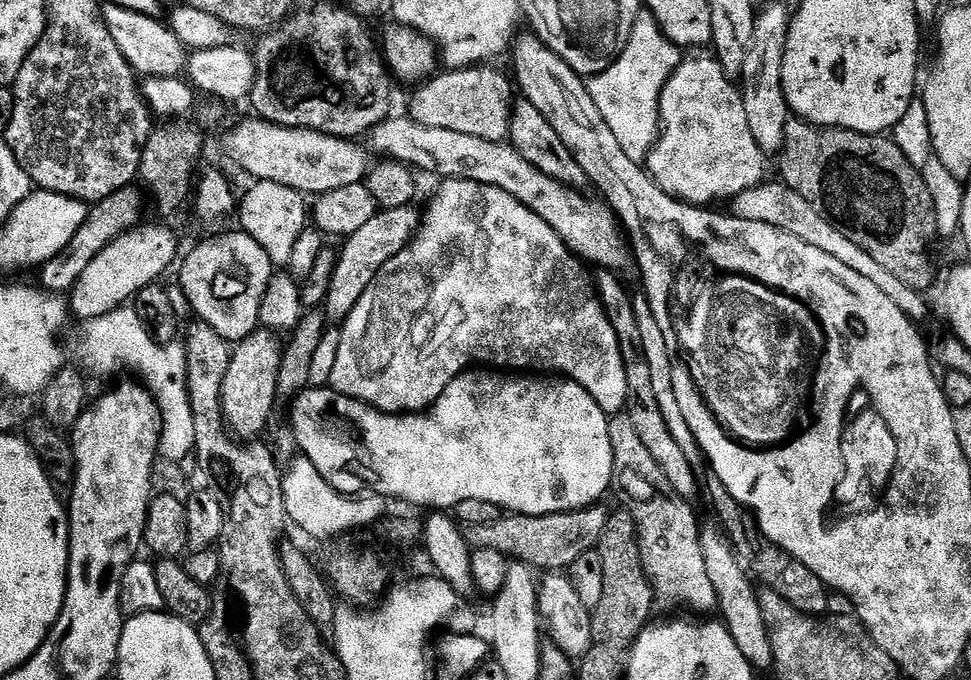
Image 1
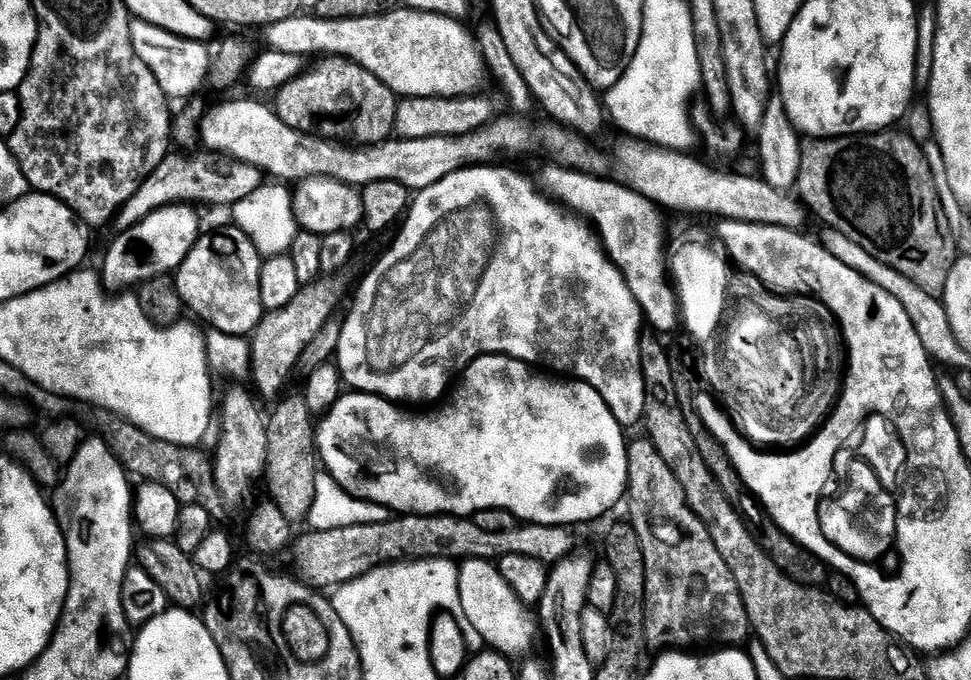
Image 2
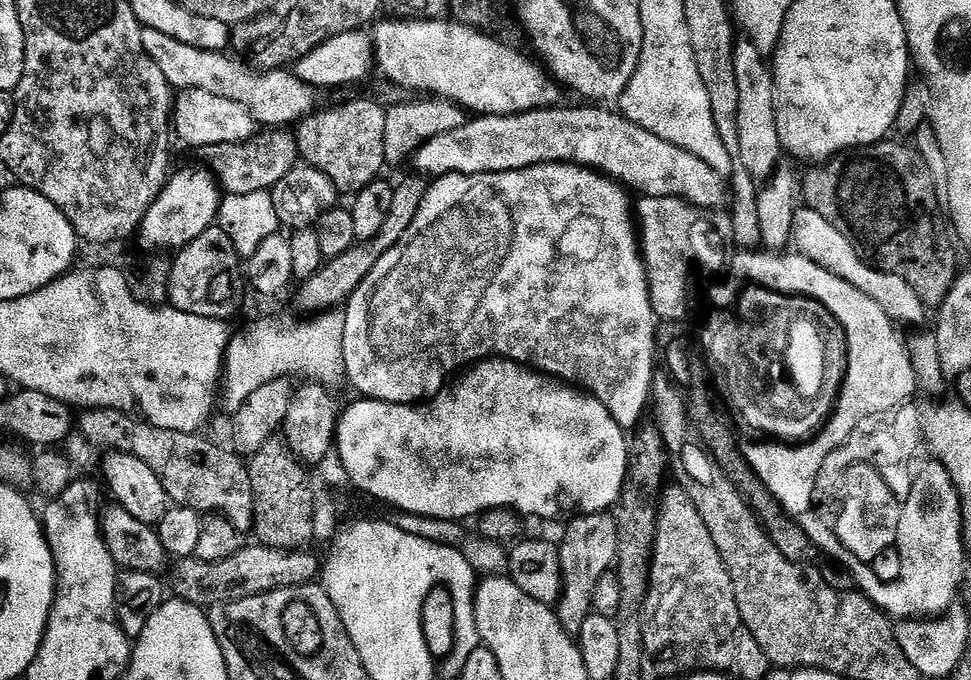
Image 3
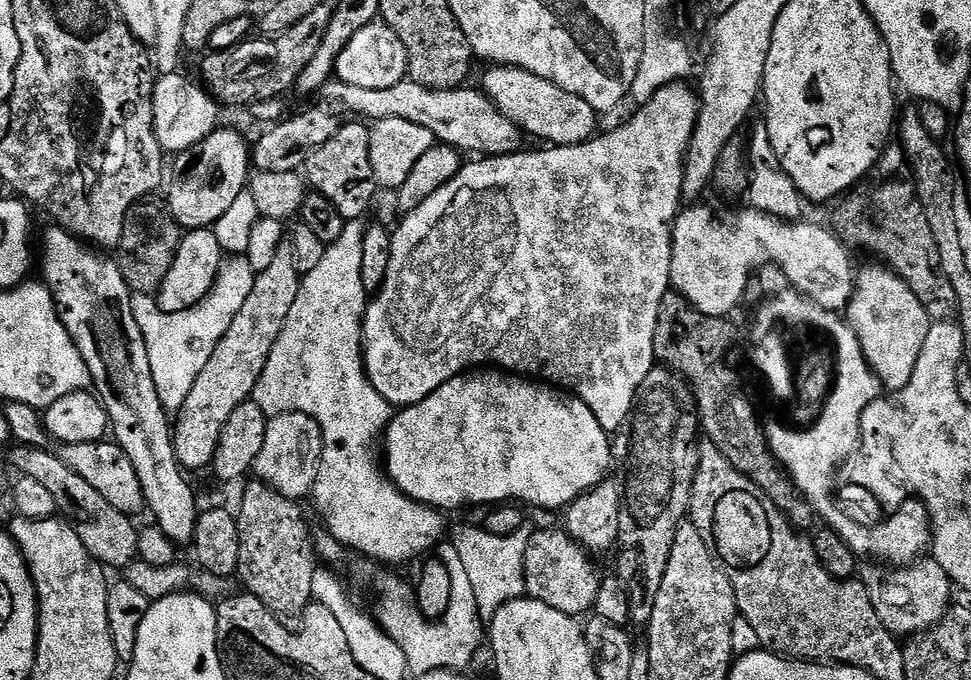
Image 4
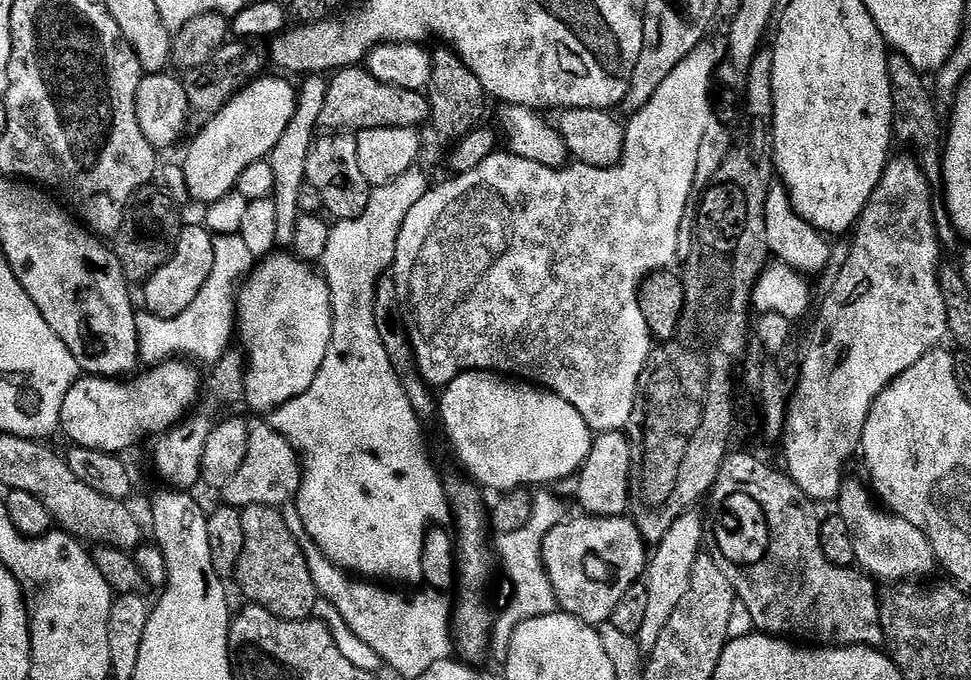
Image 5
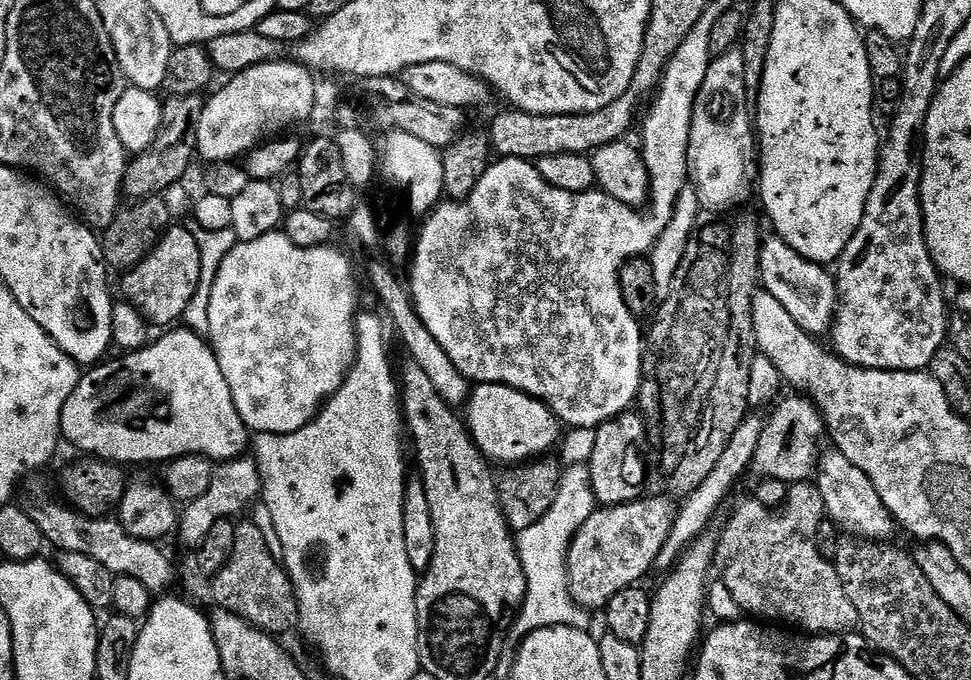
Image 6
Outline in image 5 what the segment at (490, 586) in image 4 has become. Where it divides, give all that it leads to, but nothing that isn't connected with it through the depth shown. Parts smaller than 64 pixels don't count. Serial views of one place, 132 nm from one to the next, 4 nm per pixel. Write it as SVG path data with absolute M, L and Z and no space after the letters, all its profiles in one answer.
M532 504L531 515L524 526L519 527L514 532L501 534L497 537L496 552L498 560L510 580L512 586L512 596L510 602L502 612L502 616L497 615L493 621L493 633L500 636L509 636L522 621L531 617L545 616L554 613L559 609L559 604L555 598L555 593L551 588L549 578L542 565L542 542L547 536L548 529L541 524L538 516L538 504Z

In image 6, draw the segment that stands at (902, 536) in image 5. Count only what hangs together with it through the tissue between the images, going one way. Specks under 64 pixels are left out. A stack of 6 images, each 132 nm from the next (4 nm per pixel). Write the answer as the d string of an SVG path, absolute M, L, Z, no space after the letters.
M829 450L819 457L818 463L818 487L821 492L822 502L825 503L827 519L833 520L840 528L845 528L845 533L857 538L888 542L892 535L898 532L898 525L892 519L890 510L882 502L878 490L874 490L874 482L850 458L842 452Z

